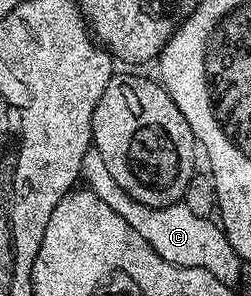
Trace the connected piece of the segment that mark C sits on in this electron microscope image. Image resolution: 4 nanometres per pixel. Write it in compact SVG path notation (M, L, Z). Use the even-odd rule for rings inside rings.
M92 152L85 158L82 178L88 181L85 182L87 189L106 200L106 204L110 204L110 208L114 208L114 212L118 212L118 216L122 216L122 220L126 220L126 224L130 224L130 228L134 228L134 232L138 232L138 236L162 256L162 260L175 266L200 266L214 275L219 275L223 266L234 262L228 249L228 238L212 218L198 216L183 204L147 206L134 200L125 190L118 188L114 176L106 172L106 164L102 164L99 154Z

